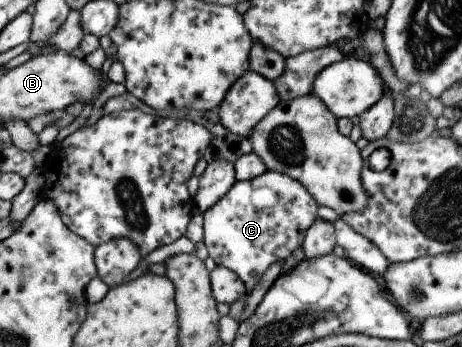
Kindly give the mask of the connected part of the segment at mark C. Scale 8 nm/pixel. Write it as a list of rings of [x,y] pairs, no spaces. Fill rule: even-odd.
[[[267,170],[250,181],[235,181],[227,193],[202,214],[202,242],[207,256],[216,266],[233,271],[248,293],[272,262],[284,261],[302,245],[307,227],[318,216],[317,207],[317,203],[303,185],[280,172]]]

